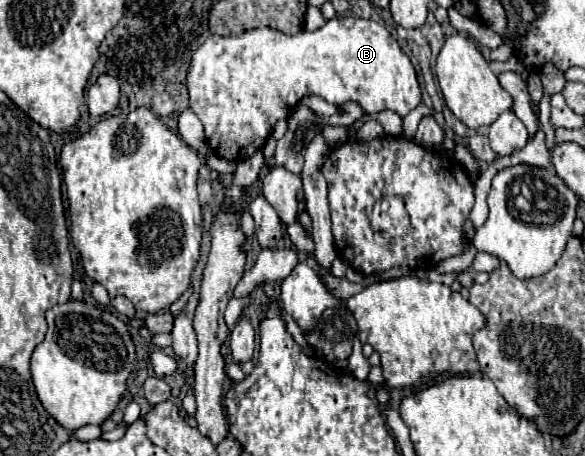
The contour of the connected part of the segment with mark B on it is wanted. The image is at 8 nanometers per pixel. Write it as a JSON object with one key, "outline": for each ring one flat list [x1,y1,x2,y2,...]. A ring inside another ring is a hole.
{"outline":[[336,16,314,32,300,30,294,36,272,28,256,28,244,32,242,36,228,38,210,36,192,56,188,70,188,90,190,110,204,124,210,148,214,150,214,154,226,160,248,158,256,150,260,150,266,138,272,134,276,120,288,118,298,100,306,94,316,94,336,106,354,100,368,114,394,110,400,116,406,116,422,102,422,90,416,78,416,70,398,42,386,30,386,26,356,16]]}

